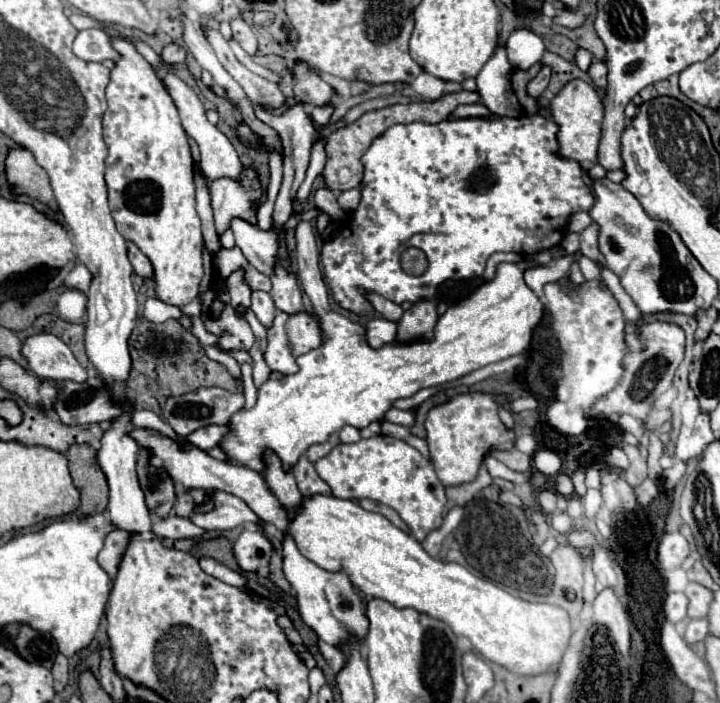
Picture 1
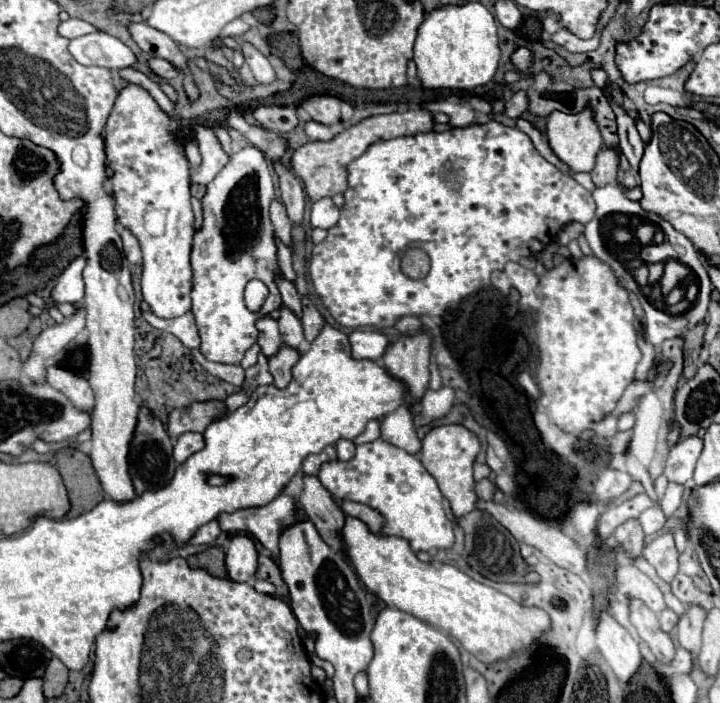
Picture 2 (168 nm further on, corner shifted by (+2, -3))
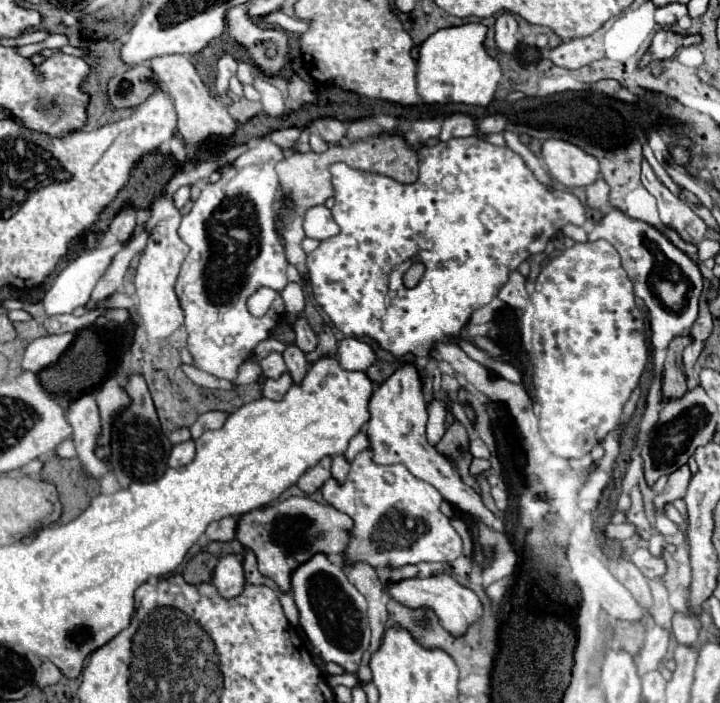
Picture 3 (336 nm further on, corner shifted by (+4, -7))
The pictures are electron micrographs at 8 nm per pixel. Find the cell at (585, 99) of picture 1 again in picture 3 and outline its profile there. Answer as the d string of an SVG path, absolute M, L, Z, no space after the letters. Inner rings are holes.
M546 140L542 144L542 160L550 178L566 188L586 188L600 176L594 156L562 140Z

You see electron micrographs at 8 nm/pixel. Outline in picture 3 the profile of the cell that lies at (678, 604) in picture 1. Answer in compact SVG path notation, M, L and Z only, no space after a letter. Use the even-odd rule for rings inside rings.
M652 626L646 634L646 644L644 644L644 650L640 654L642 658L642 666L638 668L638 674L644 676L646 672L654 670L654 666L664 660L666 656L666 650L668 650L668 632L662 628L662 626Z

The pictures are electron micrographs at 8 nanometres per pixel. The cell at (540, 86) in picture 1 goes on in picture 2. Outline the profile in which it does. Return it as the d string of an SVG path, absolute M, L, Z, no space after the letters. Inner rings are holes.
M518 90L518 92L514 92L508 100L506 100L506 116L508 118L512 118L512 120L516 120L524 110L528 108L528 94L524 92L524 90Z

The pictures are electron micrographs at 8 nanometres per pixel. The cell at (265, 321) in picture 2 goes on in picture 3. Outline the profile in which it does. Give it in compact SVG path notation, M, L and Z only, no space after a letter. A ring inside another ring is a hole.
M272 352L264 360L260 360L260 366L264 370L264 378L280 378L286 372L286 364L282 360L282 354Z

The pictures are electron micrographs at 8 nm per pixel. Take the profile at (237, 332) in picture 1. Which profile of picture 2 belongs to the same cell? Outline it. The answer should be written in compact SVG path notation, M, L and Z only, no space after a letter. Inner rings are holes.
M254 146L242 148L238 154L230 158L230 162L218 172L218 176L206 186L206 196L202 200L204 224L194 234L192 246L192 268L194 268L194 288L192 288L192 314L196 316L196 326L202 338L200 352L214 362L222 364L240 364L246 350L256 344L258 332L254 322L280 308L282 298L274 284L274 274L280 272L276 264L276 244L274 244L274 228L268 216L270 202L274 200L274 180L270 162L262 156L262 152ZM250 280L260 280L268 286L270 294L264 300L258 312L250 312L244 302L244 288Z

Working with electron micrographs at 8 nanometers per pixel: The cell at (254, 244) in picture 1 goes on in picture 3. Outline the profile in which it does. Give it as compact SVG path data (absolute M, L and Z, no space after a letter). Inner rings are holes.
M300 316L300 318L296 320L294 332L296 332L296 346L298 346L304 354L308 354L308 352L312 352L312 350L316 348L316 344L318 344L316 334L312 332L312 328L308 326L308 322L306 322L304 316Z

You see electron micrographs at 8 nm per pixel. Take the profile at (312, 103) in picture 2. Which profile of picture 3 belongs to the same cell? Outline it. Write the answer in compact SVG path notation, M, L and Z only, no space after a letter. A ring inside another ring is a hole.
M324 118L324 120L316 120L314 128L318 130L318 134L328 142L328 144L340 144L346 136L346 126L340 120L334 118Z

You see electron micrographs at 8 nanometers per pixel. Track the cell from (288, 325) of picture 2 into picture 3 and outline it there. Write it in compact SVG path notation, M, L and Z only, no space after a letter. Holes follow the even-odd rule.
M288 346L282 356L284 356L284 362L286 362L288 374L292 376L292 380L294 380L296 384L300 384L300 382L304 380L304 376L306 376L306 370L308 370L306 356L304 356L302 350L296 348L296 346Z

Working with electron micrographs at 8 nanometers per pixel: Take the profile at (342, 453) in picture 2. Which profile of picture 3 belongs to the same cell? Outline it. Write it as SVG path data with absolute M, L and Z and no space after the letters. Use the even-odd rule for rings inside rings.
M334 456L332 458L332 478L338 484L344 484L344 480L348 476L348 470L350 470L350 462L344 456Z

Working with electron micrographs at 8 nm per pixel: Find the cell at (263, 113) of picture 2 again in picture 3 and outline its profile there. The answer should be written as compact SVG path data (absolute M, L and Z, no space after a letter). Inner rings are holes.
M286 128L286 130L276 130L272 132L268 138L272 142L276 142L284 152L294 152L294 144L300 136L300 130L298 128Z

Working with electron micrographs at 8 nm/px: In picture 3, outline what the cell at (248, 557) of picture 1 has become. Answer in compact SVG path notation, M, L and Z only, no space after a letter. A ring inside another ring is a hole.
M232 554L220 558L214 568L214 574L212 574L212 584L216 586L216 590L222 598L226 598L226 600L236 598L246 584L242 562Z

